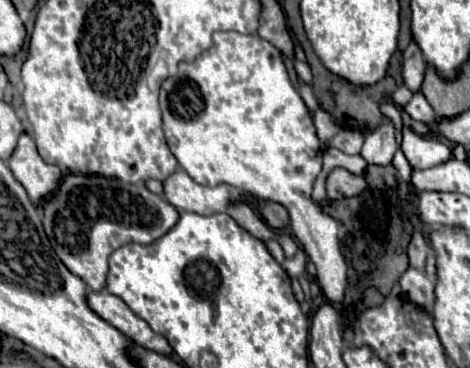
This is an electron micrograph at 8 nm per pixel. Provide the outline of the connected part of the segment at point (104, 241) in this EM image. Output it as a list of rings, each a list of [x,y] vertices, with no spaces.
[[[67,175],[59,189],[43,203],[43,229],[51,241],[51,247],[65,263],[65,267],[81,277],[93,291],[101,291],[107,279],[107,259],[111,251],[127,245],[149,245],[163,237],[179,221],[179,211],[161,195],[151,193],[145,185],[131,185],[117,179],[105,179],[99,175]]]

